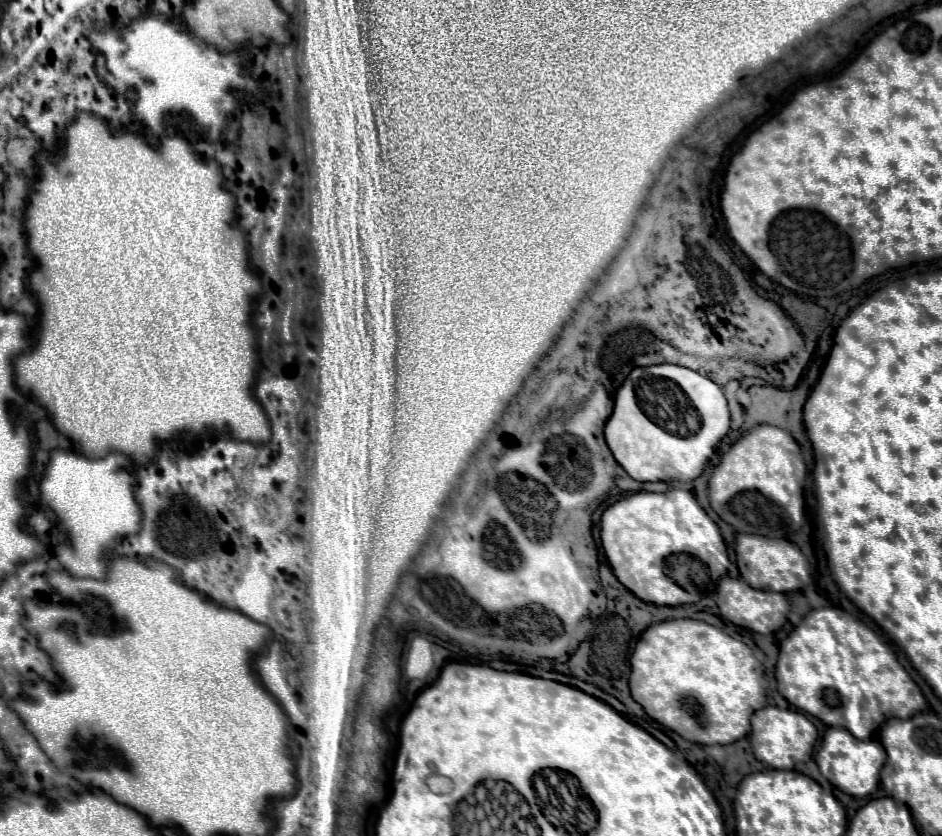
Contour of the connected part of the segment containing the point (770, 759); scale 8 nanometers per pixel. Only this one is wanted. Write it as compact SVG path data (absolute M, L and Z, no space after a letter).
M764 706L752 716L750 744L754 756L770 768L792 770L798 762L808 762L812 758L812 748L819 739L816 726L796 710L782 710L778 706Z

